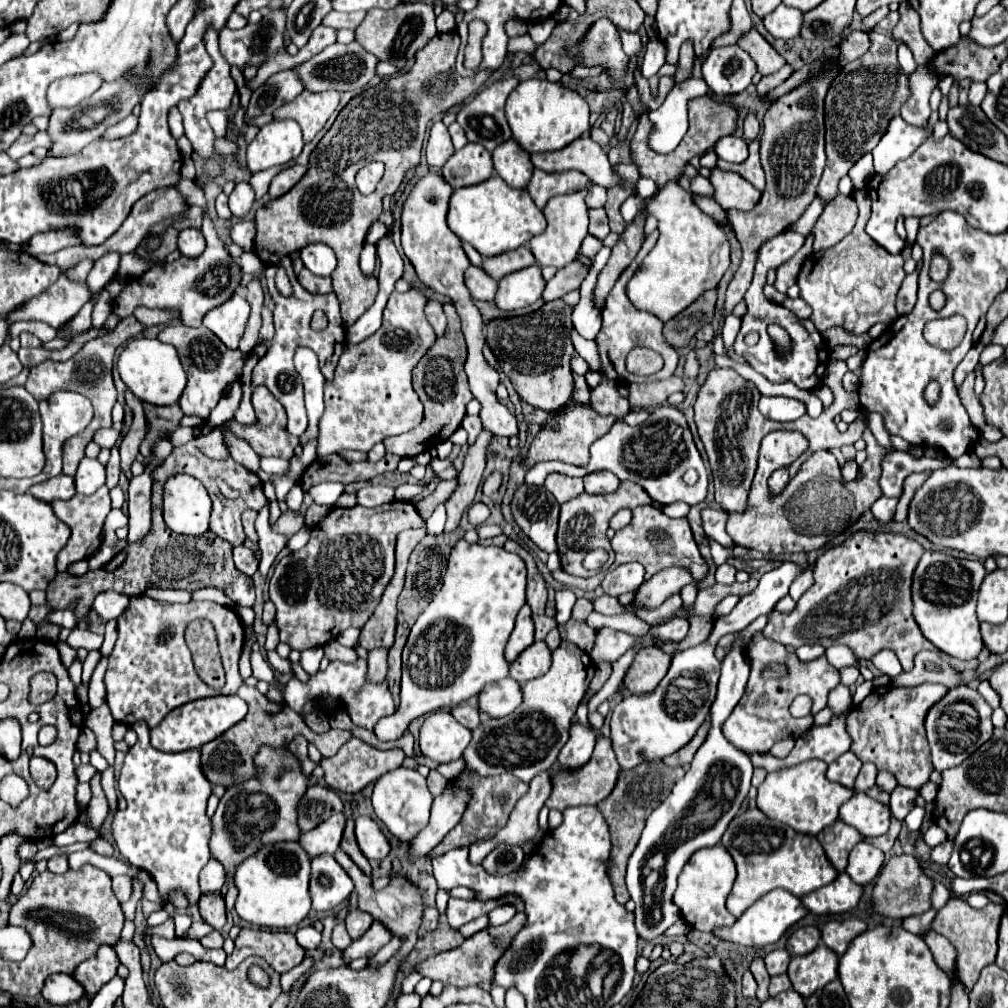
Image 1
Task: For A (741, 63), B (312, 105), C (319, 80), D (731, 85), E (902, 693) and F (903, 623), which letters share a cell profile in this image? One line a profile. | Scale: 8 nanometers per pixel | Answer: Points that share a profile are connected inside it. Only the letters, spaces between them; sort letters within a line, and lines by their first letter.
A D
B
C
E
F

